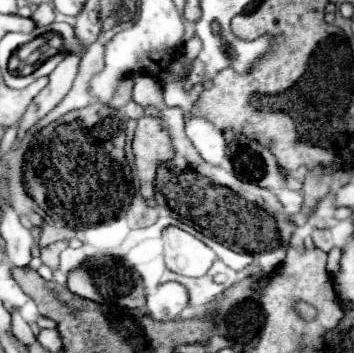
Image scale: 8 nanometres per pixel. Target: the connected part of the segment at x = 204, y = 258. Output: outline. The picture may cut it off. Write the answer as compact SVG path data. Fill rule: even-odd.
M166 227L164 229L164 259L168 269L178 275L202 277L216 261L216 253L194 235L178 227Z

